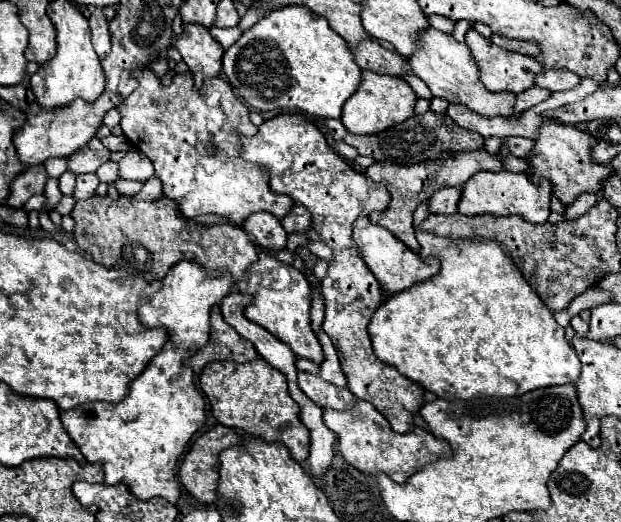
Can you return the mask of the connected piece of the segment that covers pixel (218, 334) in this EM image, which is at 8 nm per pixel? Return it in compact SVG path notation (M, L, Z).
M219 306L211 308L211 336L209 342L197 350L189 358L189 366L193 368L195 374L203 370L205 364L215 362L215 360L235 360L235 362L249 362L257 358L255 346L249 346L249 342L243 340L221 316Z

